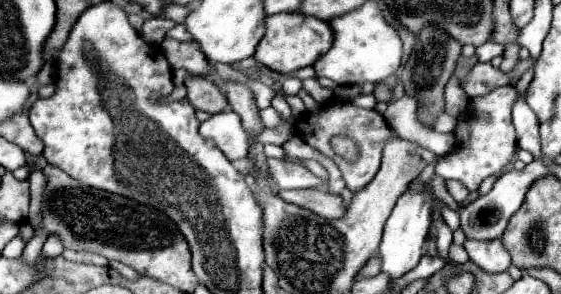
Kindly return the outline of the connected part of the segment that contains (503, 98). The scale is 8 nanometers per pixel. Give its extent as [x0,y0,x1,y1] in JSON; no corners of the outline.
[435,85,517,191]

